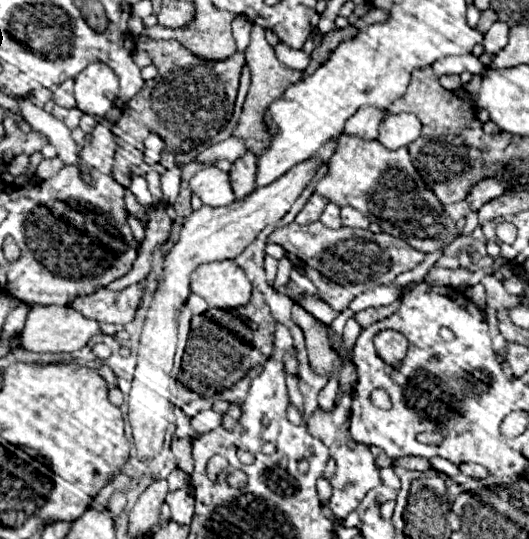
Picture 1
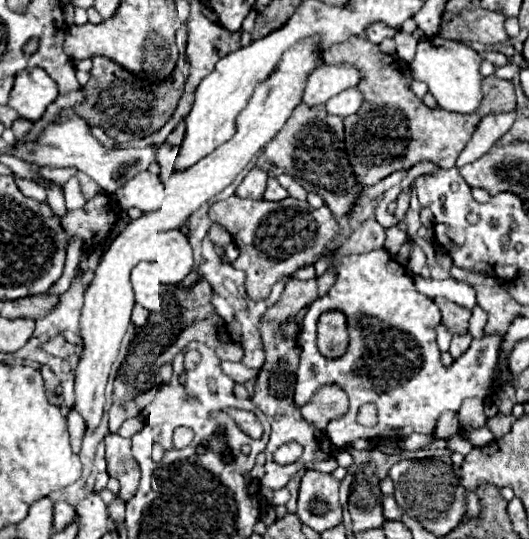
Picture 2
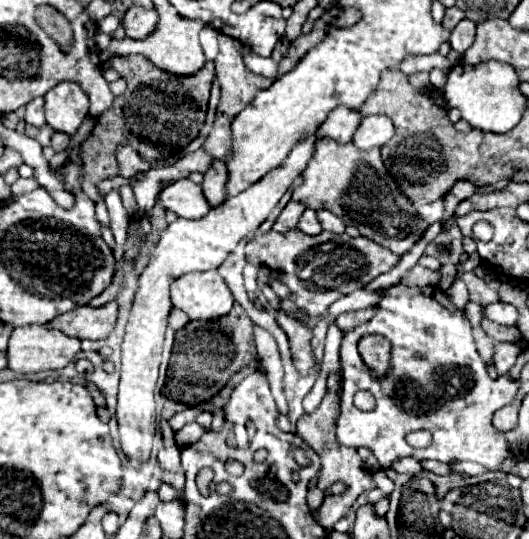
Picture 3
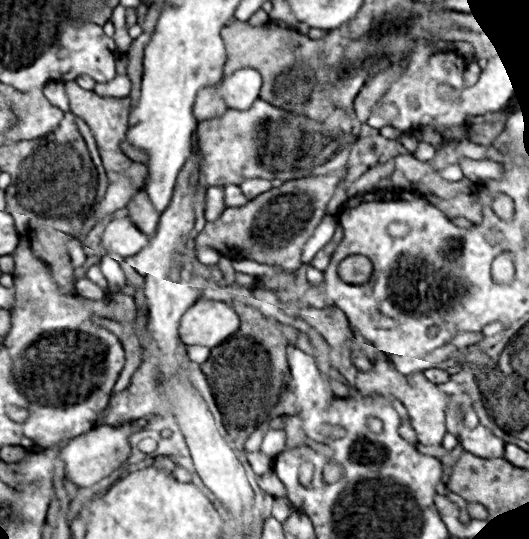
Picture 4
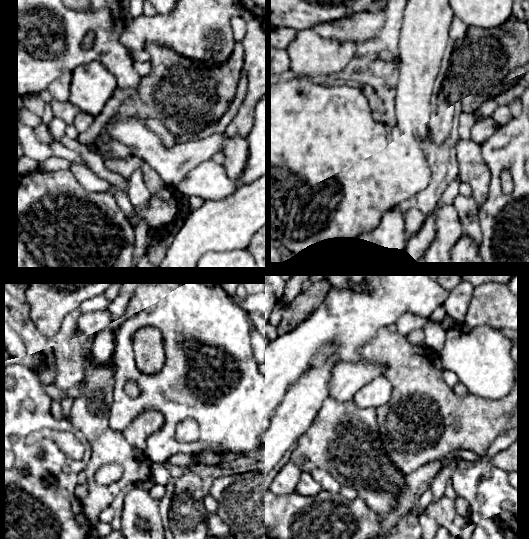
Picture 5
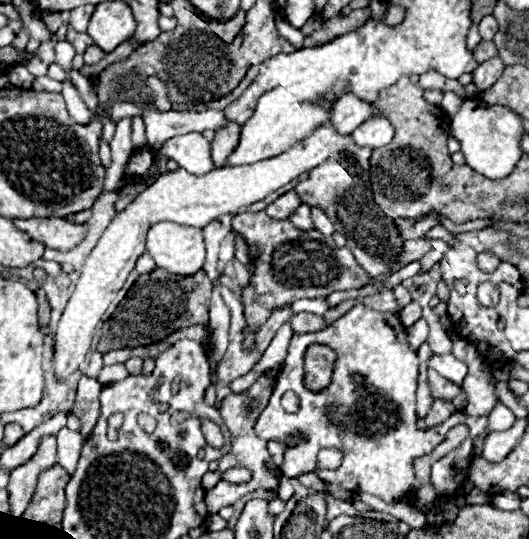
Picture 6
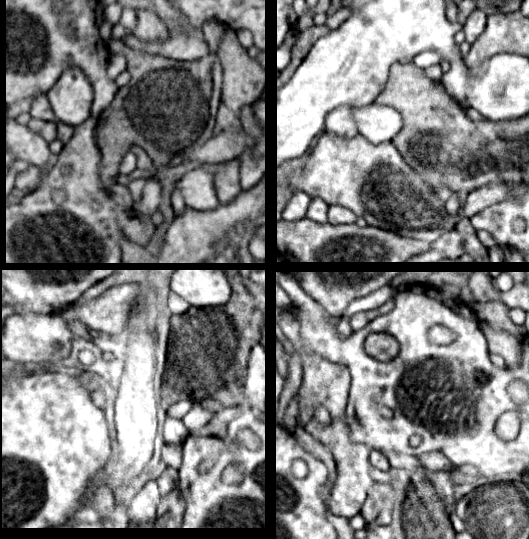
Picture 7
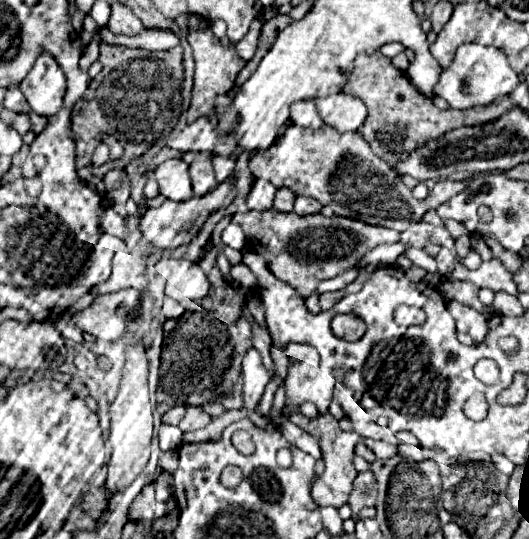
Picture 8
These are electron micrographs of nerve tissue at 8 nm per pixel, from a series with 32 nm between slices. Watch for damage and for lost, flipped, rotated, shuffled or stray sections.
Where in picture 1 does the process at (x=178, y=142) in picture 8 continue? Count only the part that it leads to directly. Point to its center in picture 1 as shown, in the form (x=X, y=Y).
(x=233, y=149)

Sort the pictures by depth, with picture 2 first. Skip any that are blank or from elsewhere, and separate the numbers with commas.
2, 5, 6, 3, 1, 4, 7, 8

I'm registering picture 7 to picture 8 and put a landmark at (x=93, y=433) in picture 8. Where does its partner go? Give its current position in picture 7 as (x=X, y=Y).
(x=97, y=428)

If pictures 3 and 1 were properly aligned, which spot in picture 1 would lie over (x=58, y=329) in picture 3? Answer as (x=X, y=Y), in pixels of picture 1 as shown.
(x=77, y=311)

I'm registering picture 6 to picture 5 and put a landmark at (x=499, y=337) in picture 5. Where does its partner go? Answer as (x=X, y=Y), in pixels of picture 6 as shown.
(x=512, y=123)

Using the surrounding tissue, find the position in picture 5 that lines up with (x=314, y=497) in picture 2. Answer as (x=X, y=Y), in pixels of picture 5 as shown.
(x=137, y=515)

